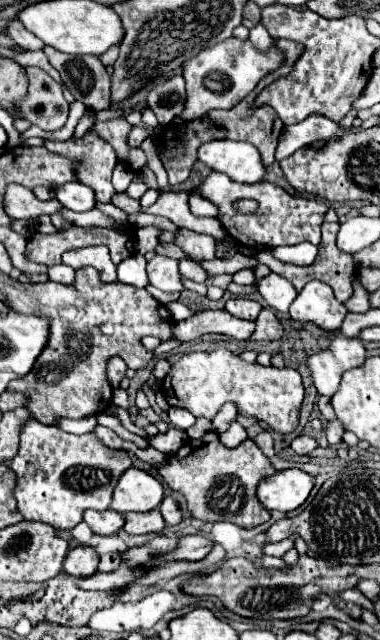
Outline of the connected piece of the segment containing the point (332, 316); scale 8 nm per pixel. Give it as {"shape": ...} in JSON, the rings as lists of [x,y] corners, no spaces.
{"shape":[[[311,280],[289,306],[295,322],[315,322],[325,330],[337,330],[347,314],[347,308],[335,300],[331,286],[321,280]]]}

